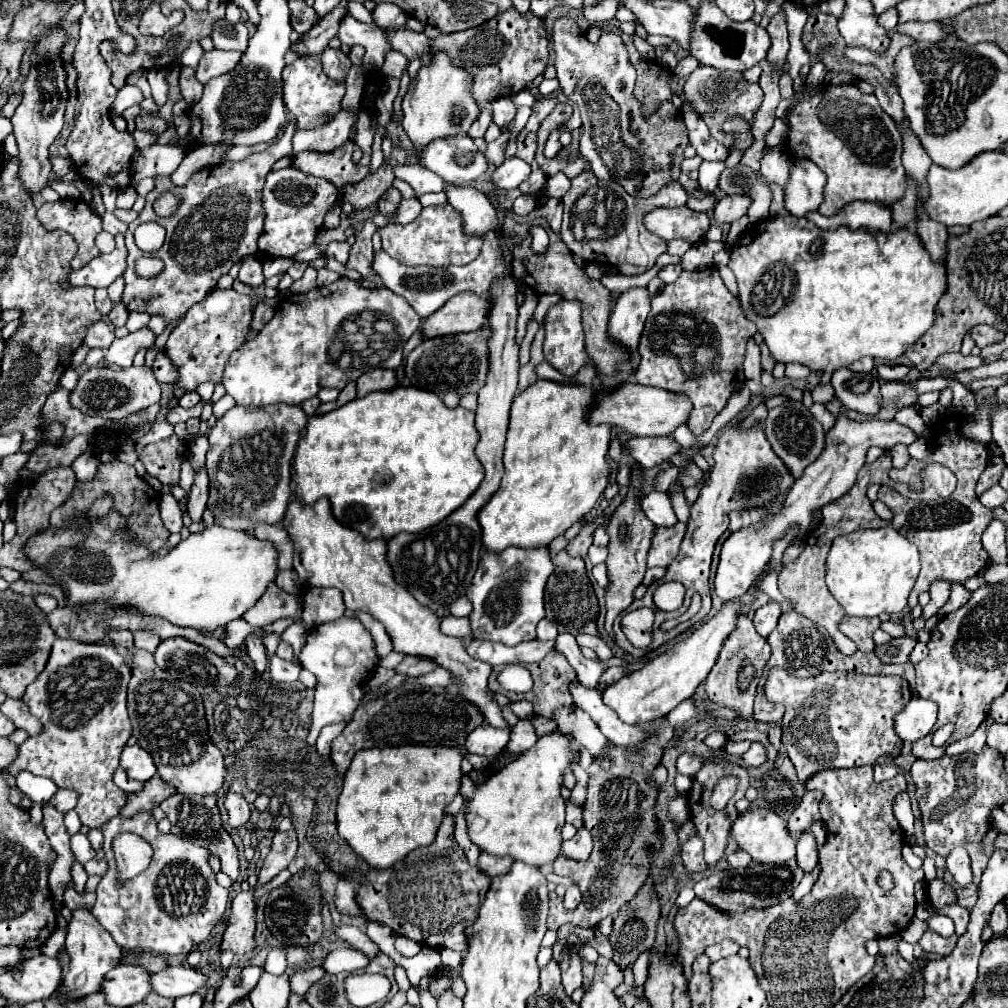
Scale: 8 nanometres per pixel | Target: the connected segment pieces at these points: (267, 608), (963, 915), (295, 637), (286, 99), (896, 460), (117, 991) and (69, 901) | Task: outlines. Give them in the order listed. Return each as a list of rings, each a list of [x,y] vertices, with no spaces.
[[[275,583],[269,585],[269,591],[265,591],[265,595],[261,597],[261,601],[257,601],[255,607],[251,607],[243,619],[257,627],[257,629],[265,629],[267,625],[271,625],[273,621],[281,619],[281,617],[293,617],[297,615],[297,599],[295,595],[289,595],[285,591],[281,591]]]
[[[953,903],[953,905],[947,905],[945,909],[941,907],[937,913],[951,917],[951,919],[955,921],[955,929],[957,929],[957,933],[961,933],[961,931],[967,927],[967,923],[969,923],[969,911],[967,911],[965,907],[957,905],[957,903]]]
[[[301,622],[289,626],[282,634],[282,640],[292,645],[294,656],[297,659],[302,647],[305,644],[307,636],[307,627]]]
[[[315,55],[299,57],[297,61],[293,61],[291,65],[287,65],[283,69],[283,103],[285,103],[287,111],[291,111],[291,115],[301,123],[301,129],[309,129],[309,127],[327,123],[327,119],[323,115],[329,115],[329,119],[331,119],[341,109],[341,99],[345,95],[345,83],[337,85],[335,81],[331,81],[323,73],[319,57],[317,59],[313,59],[313,57]]]
[[[895,445],[895,447],[891,449],[891,455],[893,455],[893,467],[903,467],[903,465],[911,459],[905,445]]]
[[[123,963],[109,971],[103,987],[109,1003],[117,1007],[133,1007],[135,1003],[143,1001],[151,991],[151,973],[145,967]]]
[[[73,883],[69,885],[69,891],[65,891],[65,905],[71,909],[71,911],[75,911],[75,909],[87,909],[87,911],[91,911],[93,909],[93,905],[95,905],[95,893],[87,893],[87,895],[77,895],[75,891],[73,891]]]

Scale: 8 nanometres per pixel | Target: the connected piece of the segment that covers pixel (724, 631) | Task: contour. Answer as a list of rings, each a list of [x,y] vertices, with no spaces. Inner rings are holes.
[[[767,565],[751,583],[751,587],[737,599],[731,599],[727,603],[723,603],[721,611],[707,619],[705,623],[701,623],[687,639],[675,643],[673,647],[669,647],[665,653],[661,653],[659,657],[651,659],[643,669],[635,671],[629,677],[619,679],[617,683],[609,685],[609,689],[605,689],[603,693],[603,701],[619,715],[619,719],[623,719],[625,723],[641,723],[641,721],[653,721],[657,717],[665,717],[671,709],[675,709],[683,699],[691,697],[697,689],[699,683],[703,683],[709,675],[709,671],[713,669],[713,665],[717,663],[717,657],[723,649],[725,639],[731,635],[731,631],[737,627],[737,619],[741,613],[745,613],[745,609],[749,609],[755,603],[755,595],[759,591],[759,581],[765,579],[771,573],[771,565]]]

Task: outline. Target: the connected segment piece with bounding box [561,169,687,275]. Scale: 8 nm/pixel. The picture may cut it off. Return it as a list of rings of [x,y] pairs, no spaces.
[[[591,169],[571,179],[571,189],[563,195],[563,227],[561,235],[565,245],[577,253],[583,261],[607,265],[619,269],[621,275],[641,275],[649,271],[661,253],[667,251],[667,241],[657,235],[645,233],[643,215],[657,207],[677,207],[687,203],[687,195],[677,182],[665,185],[655,197],[637,199],[631,197],[619,183],[597,179]]]

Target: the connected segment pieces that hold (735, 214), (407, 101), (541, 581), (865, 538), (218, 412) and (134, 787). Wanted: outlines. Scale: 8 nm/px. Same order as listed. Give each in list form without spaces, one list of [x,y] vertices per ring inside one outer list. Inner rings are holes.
[[[723,195],[713,209],[713,219],[717,223],[733,223],[747,213],[749,205],[751,205],[749,195]]]
[[[439,53],[425,67],[421,67],[408,88],[403,99],[403,129],[413,143],[417,155],[425,151],[425,147],[437,139],[463,135],[469,131],[471,121],[477,117],[477,103],[469,95],[469,77],[465,71],[453,67],[445,53]],[[449,73],[449,75],[447,75]]]
[[[549,547],[533,549],[505,549],[495,555],[485,551],[481,565],[467,589],[467,597],[473,603],[469,615],[473,639],[501,641],[505,645],[519,645],[523,641],[535,639],[535,627],[545,617],[543,609],[543,591],[549,575],[555,571],[555,565],[549,555]]]
[[[891,525],[881,529],[855,531],[833,541],[827,557],[827,587],[849,617],[879,617],[881,613],[899,613],[907,607],[909,593],[919,575],[919,567],[917,547],[909,543],[901,533],[897,533]]]
[[[223,395],[215,405],[213,405],[213,415],[217,417],[217,419],[221,419],[229,409],[233,409],[235,407],[235,401],[229,397],[229,395]]]
[[[121,767],[115,771],[113,781],[115,781],[115,783],[117,783],[117,785],[119,785],[119,787],[121,787],[125,793],[137,793],[137,791],[141,791],[141,787],[143,787],[143,783],[129,779]]]

